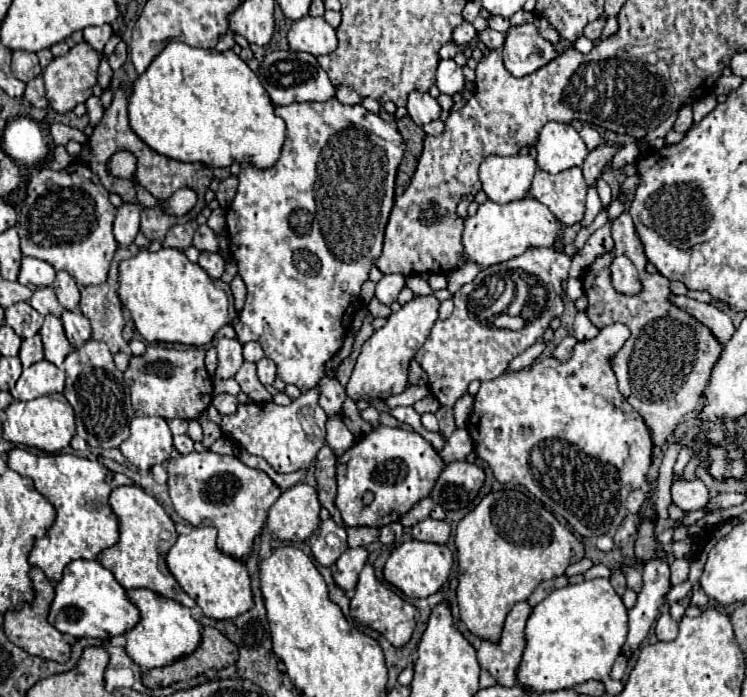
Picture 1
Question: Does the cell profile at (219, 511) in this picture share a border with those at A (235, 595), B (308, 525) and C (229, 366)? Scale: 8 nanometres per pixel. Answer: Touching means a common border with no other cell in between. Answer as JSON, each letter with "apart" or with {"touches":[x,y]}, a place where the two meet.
{"A":{"touches":[217,541]},"B":{"touches":[270,507]},"C":"apart"}

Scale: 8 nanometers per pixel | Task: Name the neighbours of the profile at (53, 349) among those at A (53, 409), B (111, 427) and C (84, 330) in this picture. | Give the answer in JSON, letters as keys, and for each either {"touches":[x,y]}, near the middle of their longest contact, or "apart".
{"A":"apart","B":{"touches":[66,356]},"C":{"touches":[65,332]}}

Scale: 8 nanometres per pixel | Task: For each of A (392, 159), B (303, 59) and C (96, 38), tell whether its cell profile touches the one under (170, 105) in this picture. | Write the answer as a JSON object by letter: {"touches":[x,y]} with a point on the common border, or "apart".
{"A":{"touches":[281,148]},"B":{"touches":[264,89]},"C":"apart"}

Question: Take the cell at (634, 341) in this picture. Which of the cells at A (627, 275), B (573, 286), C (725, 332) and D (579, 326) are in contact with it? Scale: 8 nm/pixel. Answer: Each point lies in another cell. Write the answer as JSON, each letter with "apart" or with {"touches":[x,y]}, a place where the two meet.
{"A":{"touches":[636,270]},"B":{"touches":[582,286]},"C":{"touches":[696,320]},"D":{"touches":[591,320]}}

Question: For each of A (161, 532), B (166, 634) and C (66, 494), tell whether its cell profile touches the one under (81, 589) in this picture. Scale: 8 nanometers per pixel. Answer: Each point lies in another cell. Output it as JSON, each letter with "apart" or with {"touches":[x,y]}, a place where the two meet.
{"A":{"touches":[112,574]},"B":{"touches":[138,610]},"C":{"touches":[70,562]}}

